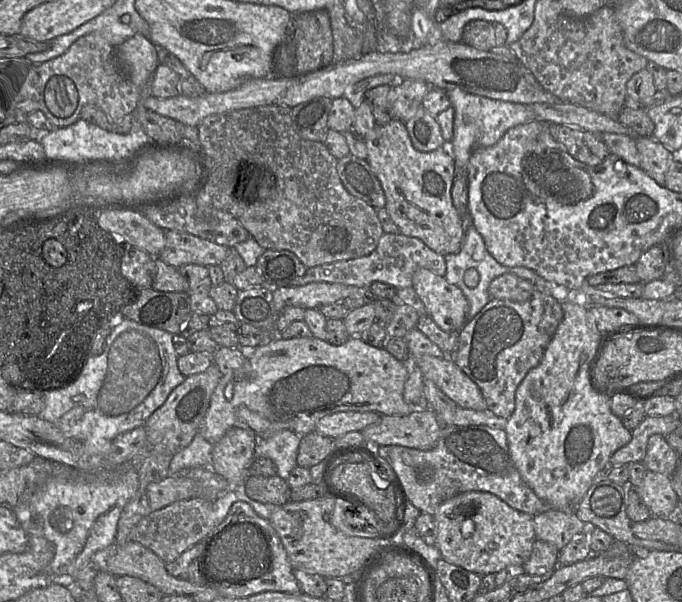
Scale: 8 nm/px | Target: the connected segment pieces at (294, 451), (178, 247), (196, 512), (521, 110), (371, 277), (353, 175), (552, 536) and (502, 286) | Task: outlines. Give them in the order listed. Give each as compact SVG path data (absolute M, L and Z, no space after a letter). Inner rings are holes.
M281 430L266 438L257 439L254 458L271 459L277 467L276 475L287 480L292 469L297 466L300 440L301 436L290 430Z
M166 230L165 246L158 257L175 268L188 263L207 267L220 265L230 249L186 232Z
M192 497L175 501L150 512L131 530L130 540L155 553L165 564L176 560L184 551L202 540L215 527L213 501Z
M461 89L445 91L454 109L450 149L458 171L467 170L469 159L475 149L493 146L510 128L536 120L531 105L494 100Z
M383 233L375 250L369 255L309 268L304 276L290 281L289 286L304 286L312 282L339 283L346 286L369 287L374 282L386 283L395 289L412 287L412 276L419 268L426 268L444 277L444 256L431 250L420 239L405 235Z
M351 154L337 161L340 180L347 191L378 210L386 205L381 183L369 163Z
M554 509L533 516L533 525L536 540L551 543L559 550L566 546L575 535L588 528L575 513L565 513Z
M507 273L493 279L489 285L490 299L523 302L536 291L536 287L528 280Z

